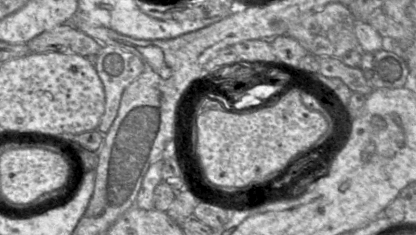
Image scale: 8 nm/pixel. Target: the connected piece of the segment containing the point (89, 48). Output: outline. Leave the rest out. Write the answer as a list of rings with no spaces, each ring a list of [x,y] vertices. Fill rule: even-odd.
[[[64,23],[43,32],[27,43],[30,53],[62,52],[81,56],[99,55],[102,44],[78,30],[71,23]]]

